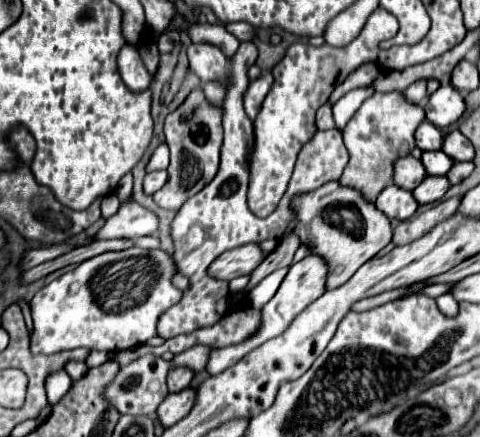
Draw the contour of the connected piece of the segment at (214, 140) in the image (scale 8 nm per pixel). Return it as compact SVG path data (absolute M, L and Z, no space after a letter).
M203 88L191 90L191 94L185 98L185 102L167 114L165 118L165 142L167 146L175 146L175 170L169 168L169 178L165 186L153 194L153 200L161 208L175 208L179 210L187 198L195 196L199 190L203 190L219 168L219 150L223 142L223 108L211 104L205 98Z

